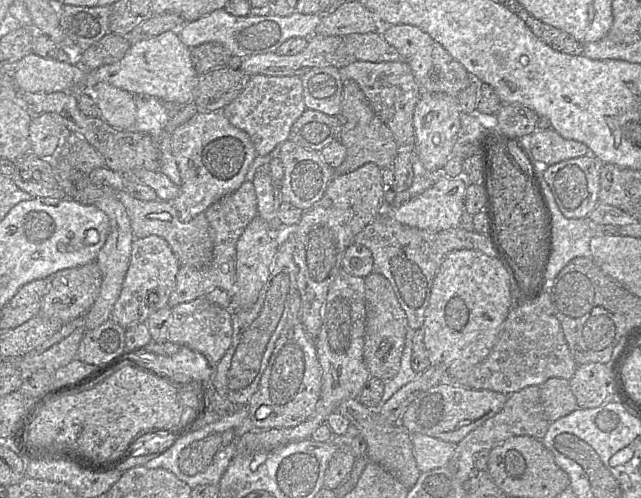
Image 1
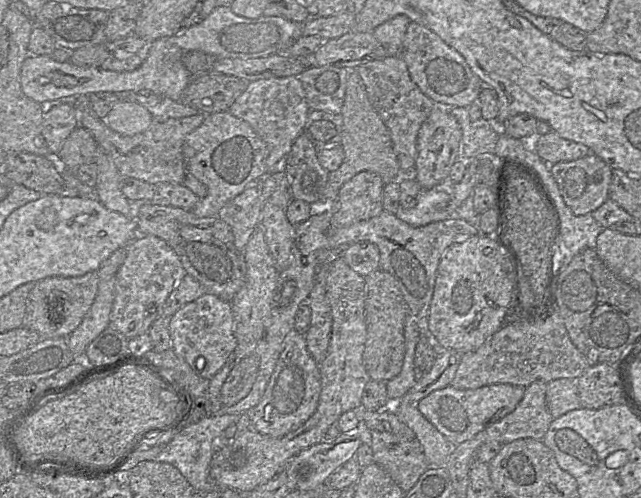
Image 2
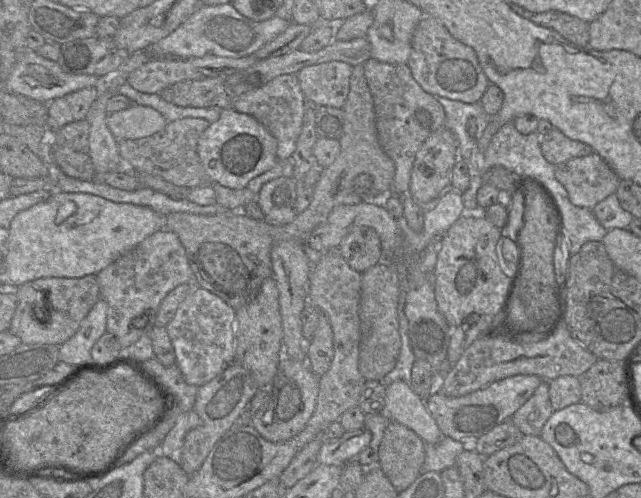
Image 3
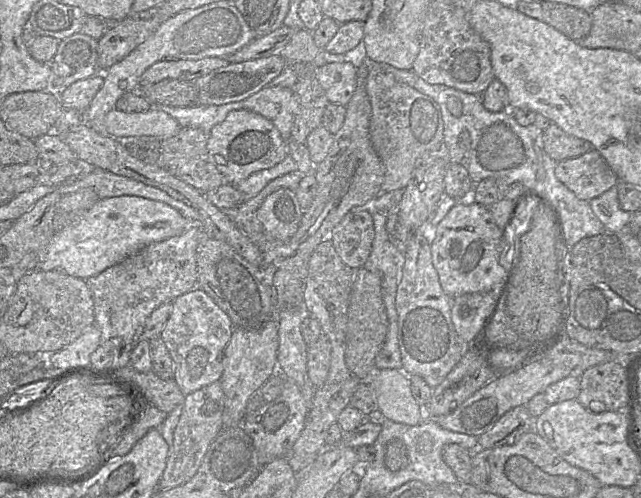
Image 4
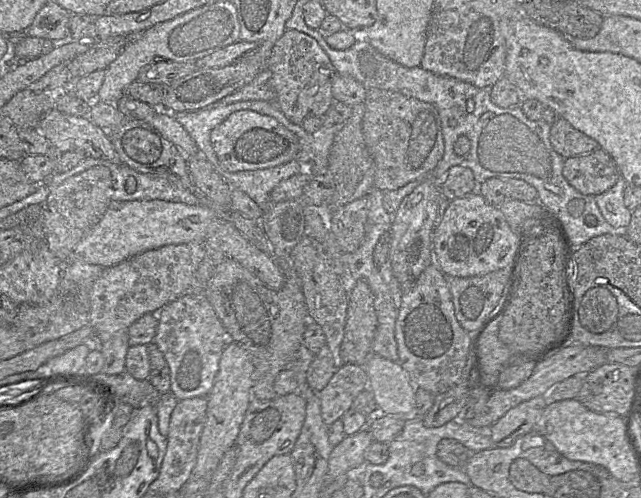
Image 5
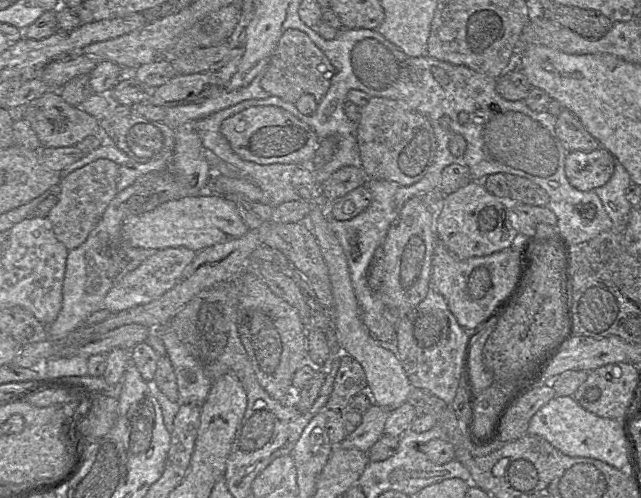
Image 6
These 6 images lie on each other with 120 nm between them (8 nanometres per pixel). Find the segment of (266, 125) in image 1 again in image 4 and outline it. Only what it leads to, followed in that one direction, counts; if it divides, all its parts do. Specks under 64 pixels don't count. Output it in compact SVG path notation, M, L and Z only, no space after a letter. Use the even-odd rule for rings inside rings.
M266 86L243 101L243 110L249 110L270 120L287 143L293 139L296 100L291 88Z

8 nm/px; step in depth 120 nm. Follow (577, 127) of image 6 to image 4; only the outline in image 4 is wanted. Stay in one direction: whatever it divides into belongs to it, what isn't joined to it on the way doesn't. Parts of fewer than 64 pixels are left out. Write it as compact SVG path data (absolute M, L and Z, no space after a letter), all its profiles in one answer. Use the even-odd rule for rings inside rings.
M554 123L543 130L543 147L556 162L579 157L593 149L590 142L567 134Z

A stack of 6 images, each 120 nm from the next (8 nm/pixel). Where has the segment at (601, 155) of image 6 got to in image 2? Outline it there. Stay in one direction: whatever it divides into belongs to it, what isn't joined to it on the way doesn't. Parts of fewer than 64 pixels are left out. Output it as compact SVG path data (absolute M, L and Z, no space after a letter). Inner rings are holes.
M596 155L555 163L552 165L551 173L566 205L577 216L592 213L609 198L612 168Z

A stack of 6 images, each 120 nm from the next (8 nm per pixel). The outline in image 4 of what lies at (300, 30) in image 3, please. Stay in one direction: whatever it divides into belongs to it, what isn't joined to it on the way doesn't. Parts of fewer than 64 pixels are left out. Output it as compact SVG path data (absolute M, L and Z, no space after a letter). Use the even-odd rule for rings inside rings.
M281 26L272 33L257 37L228 57L230 63L241 63L274 55L280 55L297 29Z

